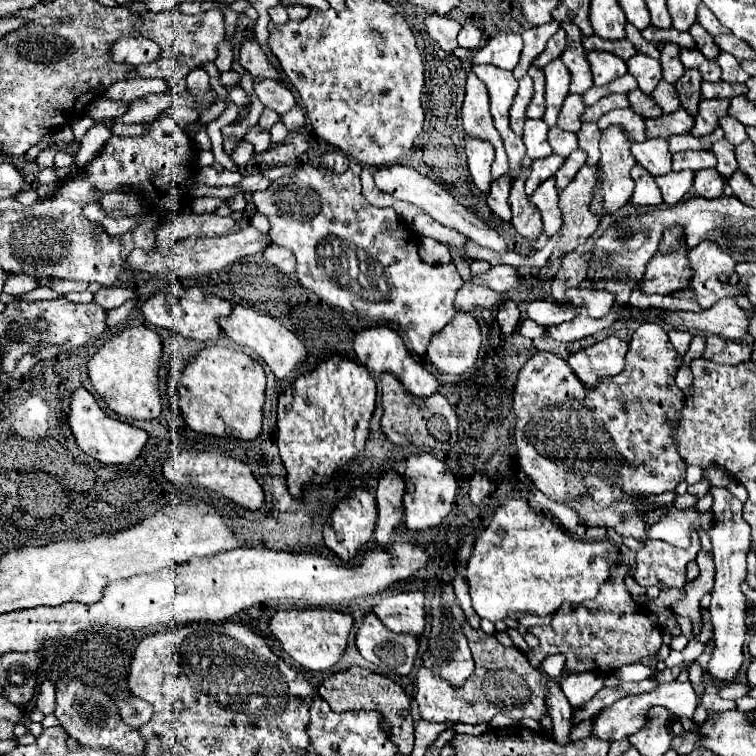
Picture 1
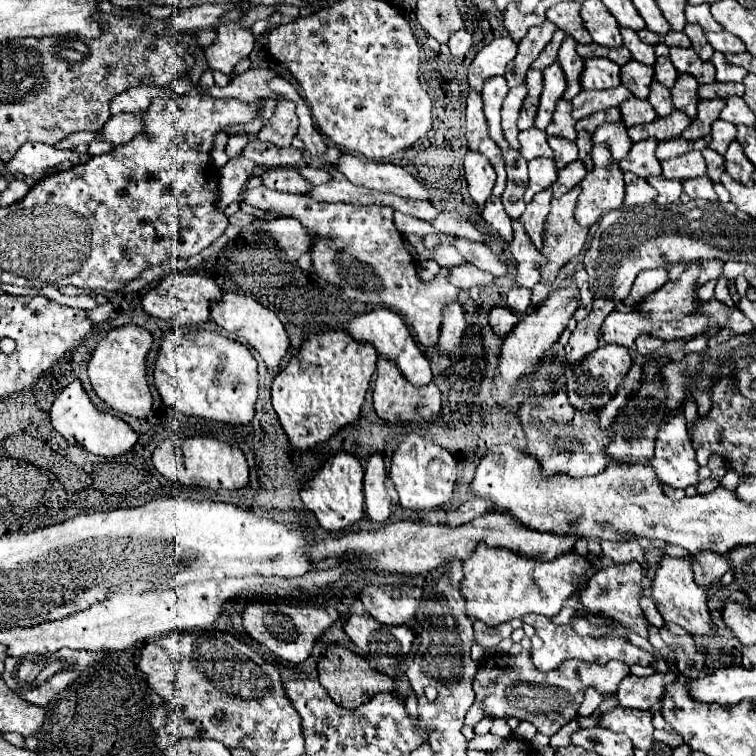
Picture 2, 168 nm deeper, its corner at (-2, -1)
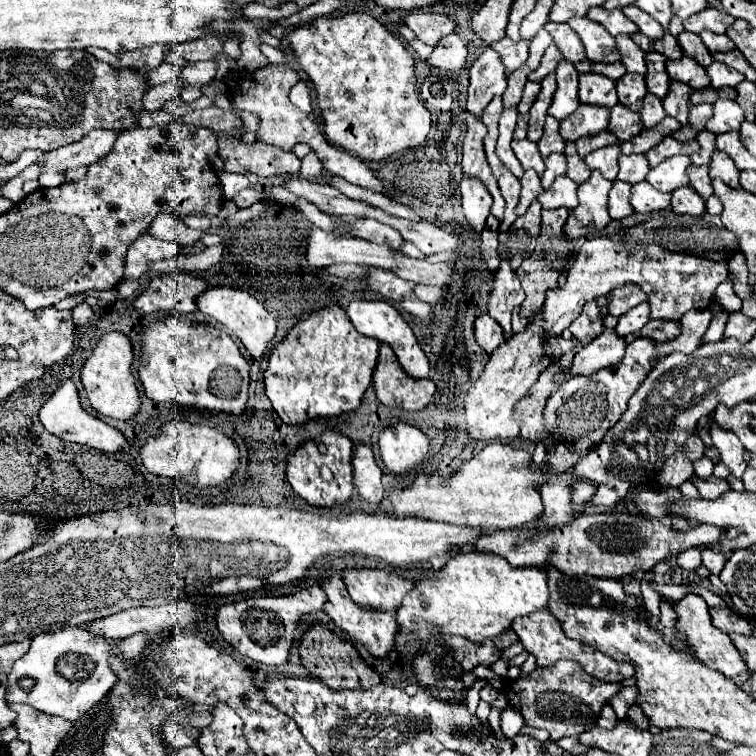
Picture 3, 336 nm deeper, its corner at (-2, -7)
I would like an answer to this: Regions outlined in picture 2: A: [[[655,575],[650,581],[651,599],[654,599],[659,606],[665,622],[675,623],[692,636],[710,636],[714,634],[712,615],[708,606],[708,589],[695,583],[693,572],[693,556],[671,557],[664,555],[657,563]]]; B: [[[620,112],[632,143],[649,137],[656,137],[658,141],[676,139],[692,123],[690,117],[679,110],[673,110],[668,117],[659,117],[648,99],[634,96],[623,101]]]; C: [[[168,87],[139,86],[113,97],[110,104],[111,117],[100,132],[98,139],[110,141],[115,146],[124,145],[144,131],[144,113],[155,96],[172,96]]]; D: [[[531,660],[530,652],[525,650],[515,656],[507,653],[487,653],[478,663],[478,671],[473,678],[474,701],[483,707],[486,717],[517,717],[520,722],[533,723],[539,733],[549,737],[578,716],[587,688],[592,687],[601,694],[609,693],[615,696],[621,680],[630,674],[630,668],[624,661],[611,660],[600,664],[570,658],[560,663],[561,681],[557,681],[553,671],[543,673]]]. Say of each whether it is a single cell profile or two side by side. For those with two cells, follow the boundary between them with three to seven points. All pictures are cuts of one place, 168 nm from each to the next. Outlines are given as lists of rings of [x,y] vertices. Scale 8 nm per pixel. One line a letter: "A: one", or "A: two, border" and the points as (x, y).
A: one
B: two, border (657, 115), (649, 122), (635, 124), (628, 128)
C: two, border (143, 114), (141, 112), (124, 111), (112, 116)
D: one

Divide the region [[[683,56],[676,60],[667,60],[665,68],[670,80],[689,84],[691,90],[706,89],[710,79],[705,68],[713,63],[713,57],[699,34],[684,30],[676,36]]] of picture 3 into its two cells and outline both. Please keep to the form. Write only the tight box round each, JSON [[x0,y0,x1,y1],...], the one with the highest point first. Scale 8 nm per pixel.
[[676,30,713,68],[665,56,710,90]]

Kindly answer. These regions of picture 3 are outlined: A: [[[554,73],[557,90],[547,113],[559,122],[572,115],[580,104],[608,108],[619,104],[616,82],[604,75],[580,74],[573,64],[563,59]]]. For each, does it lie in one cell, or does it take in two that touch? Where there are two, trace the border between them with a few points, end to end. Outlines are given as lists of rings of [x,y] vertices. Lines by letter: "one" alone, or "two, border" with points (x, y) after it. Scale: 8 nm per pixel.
A: two, border (579, 73), (577, 78), (577, 96), (580, 103)

